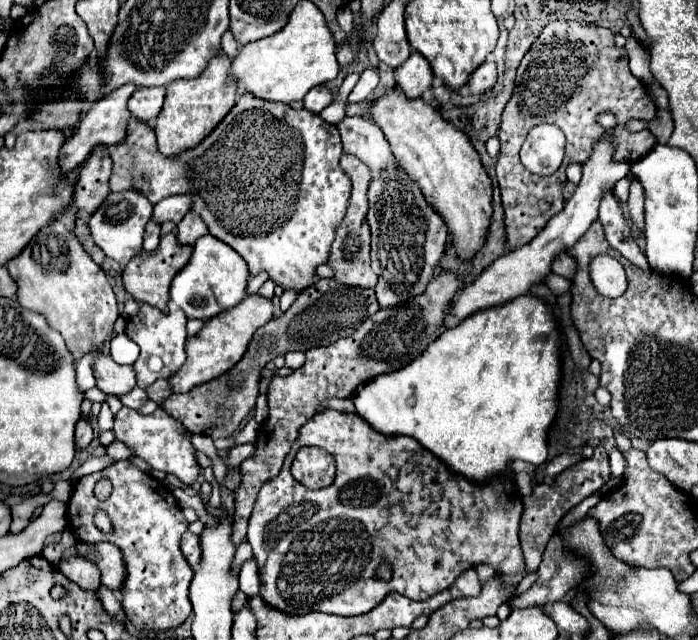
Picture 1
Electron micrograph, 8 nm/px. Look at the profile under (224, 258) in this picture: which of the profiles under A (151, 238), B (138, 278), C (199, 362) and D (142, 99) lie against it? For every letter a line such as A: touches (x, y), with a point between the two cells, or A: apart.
A: apart
B: touches (179, 271)
C: touches (226, 309)
D: apart

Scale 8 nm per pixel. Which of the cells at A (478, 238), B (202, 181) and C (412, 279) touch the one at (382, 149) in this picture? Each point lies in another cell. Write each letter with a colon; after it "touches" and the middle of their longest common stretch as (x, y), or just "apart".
A: touches (385, 138)
B: touches (340, 138)
C: touches (385, 169)

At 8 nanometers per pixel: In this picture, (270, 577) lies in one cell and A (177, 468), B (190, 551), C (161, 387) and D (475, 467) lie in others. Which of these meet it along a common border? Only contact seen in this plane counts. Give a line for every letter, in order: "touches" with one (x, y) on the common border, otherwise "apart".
A: apart
B: apart
C: apart
D: touches (430, 451)

